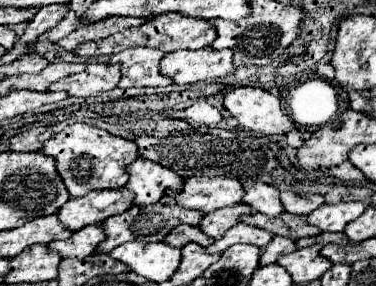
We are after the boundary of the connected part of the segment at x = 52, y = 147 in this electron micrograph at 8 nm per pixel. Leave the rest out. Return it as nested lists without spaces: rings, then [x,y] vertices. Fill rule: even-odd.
[[[70,124],[40,150],[58,162],[58,172],[70,190],[70,196],[86,196],[92,190],[122,188],[128,182],[126,166],[138,158],[138,146],[132,140],[118,138],[90,124]]]

